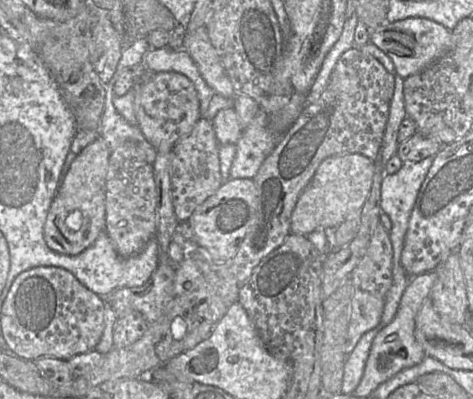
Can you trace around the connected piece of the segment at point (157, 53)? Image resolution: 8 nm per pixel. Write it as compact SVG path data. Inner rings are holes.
M168 45L159 49L150 48L149 51L144 55L141 64L130 69L134 70L134 84L138 81L138 76L140 79L140 76L145 72L177 72L185 75L195 86L200 104L200 114L202 117L205 116L205 112L209 107L209 102L215 94L215 91L201 76L192 57L184 49L172 49Z

